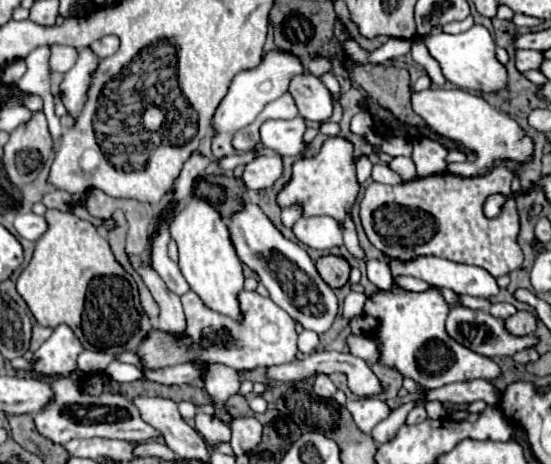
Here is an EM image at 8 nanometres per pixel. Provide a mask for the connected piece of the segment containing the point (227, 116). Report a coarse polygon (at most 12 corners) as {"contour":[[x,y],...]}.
{"contour":[[268,53],[242,71],[212,115],[212,155],[234,153],[232,137],[288,91],[302,63]]}

